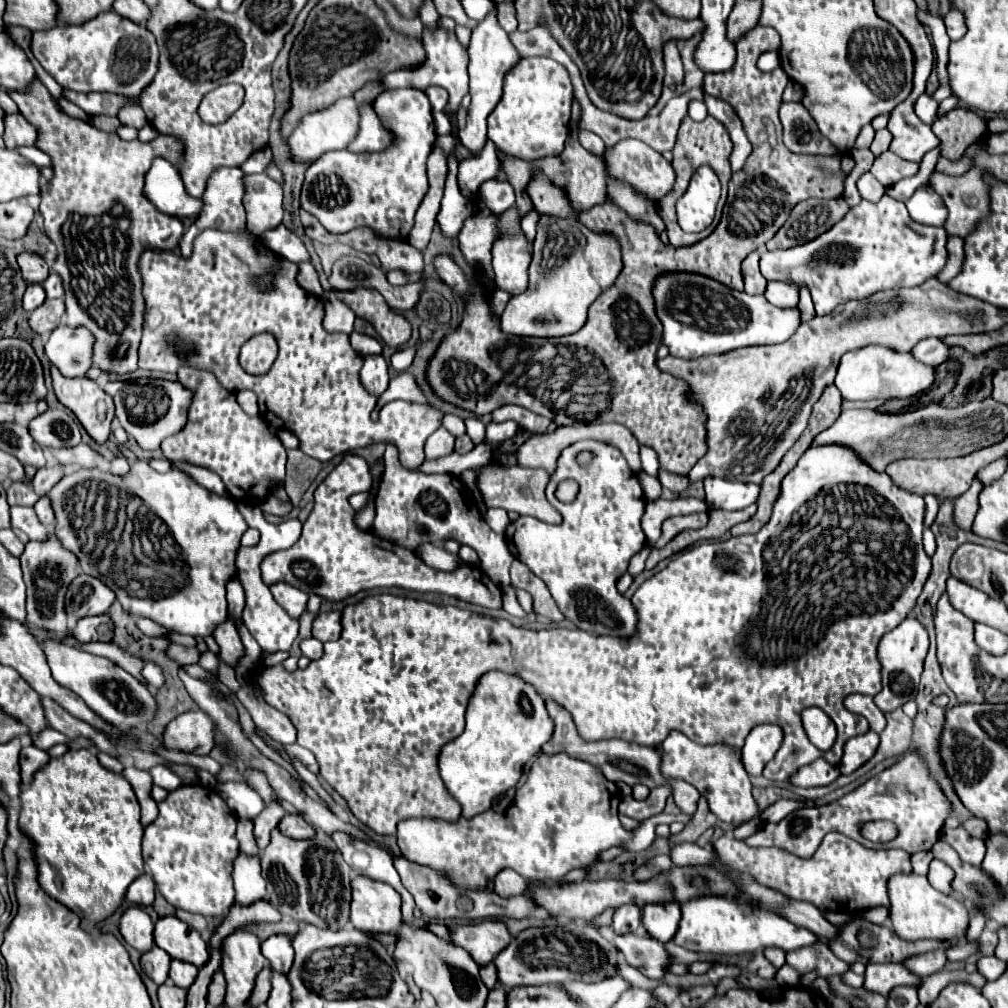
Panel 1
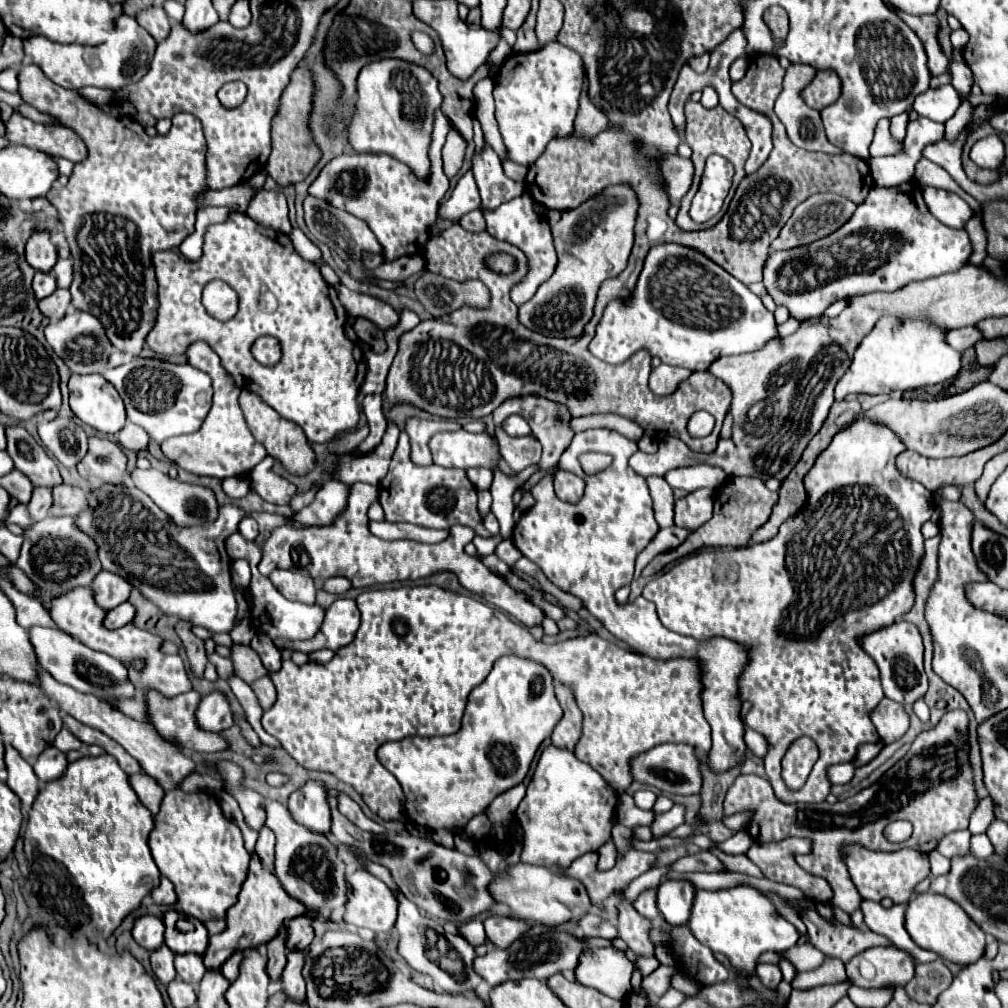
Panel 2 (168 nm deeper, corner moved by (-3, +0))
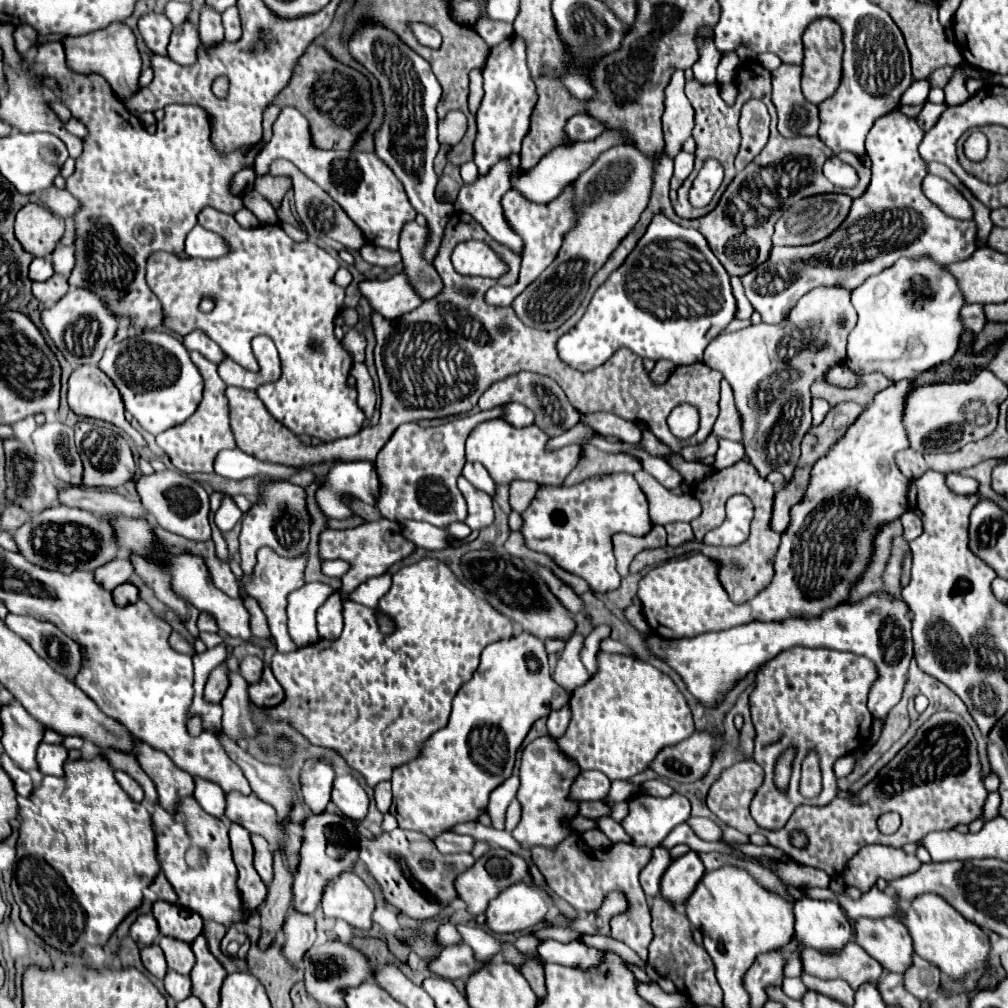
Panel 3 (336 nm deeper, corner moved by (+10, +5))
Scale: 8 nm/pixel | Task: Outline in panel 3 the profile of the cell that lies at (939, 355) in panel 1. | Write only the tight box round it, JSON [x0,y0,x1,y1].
[960,304,986,334]

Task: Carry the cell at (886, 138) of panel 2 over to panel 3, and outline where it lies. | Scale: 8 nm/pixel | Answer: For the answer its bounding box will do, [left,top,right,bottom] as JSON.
[742,108,976,324]

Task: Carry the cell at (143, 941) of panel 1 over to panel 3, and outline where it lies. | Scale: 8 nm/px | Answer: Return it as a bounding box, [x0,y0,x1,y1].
[130,914,158,946]

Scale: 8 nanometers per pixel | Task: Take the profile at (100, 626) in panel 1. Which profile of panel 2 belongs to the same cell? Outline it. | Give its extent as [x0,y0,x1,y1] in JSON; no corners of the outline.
[105,601,135,629]

